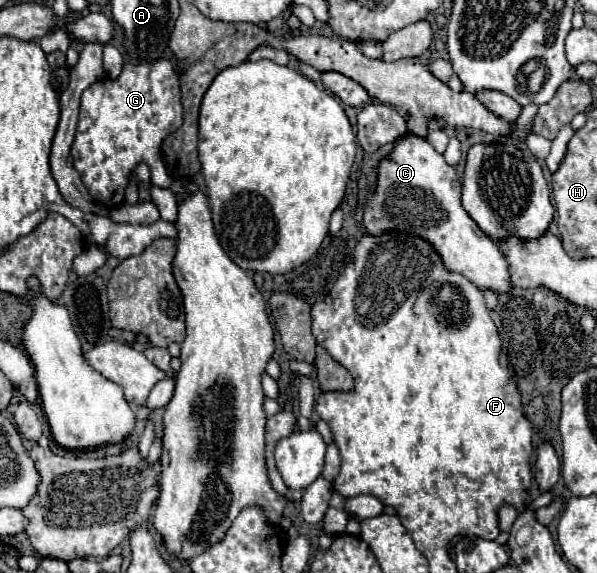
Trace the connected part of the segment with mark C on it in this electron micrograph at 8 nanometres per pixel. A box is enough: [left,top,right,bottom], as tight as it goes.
[363,133,511,293]

